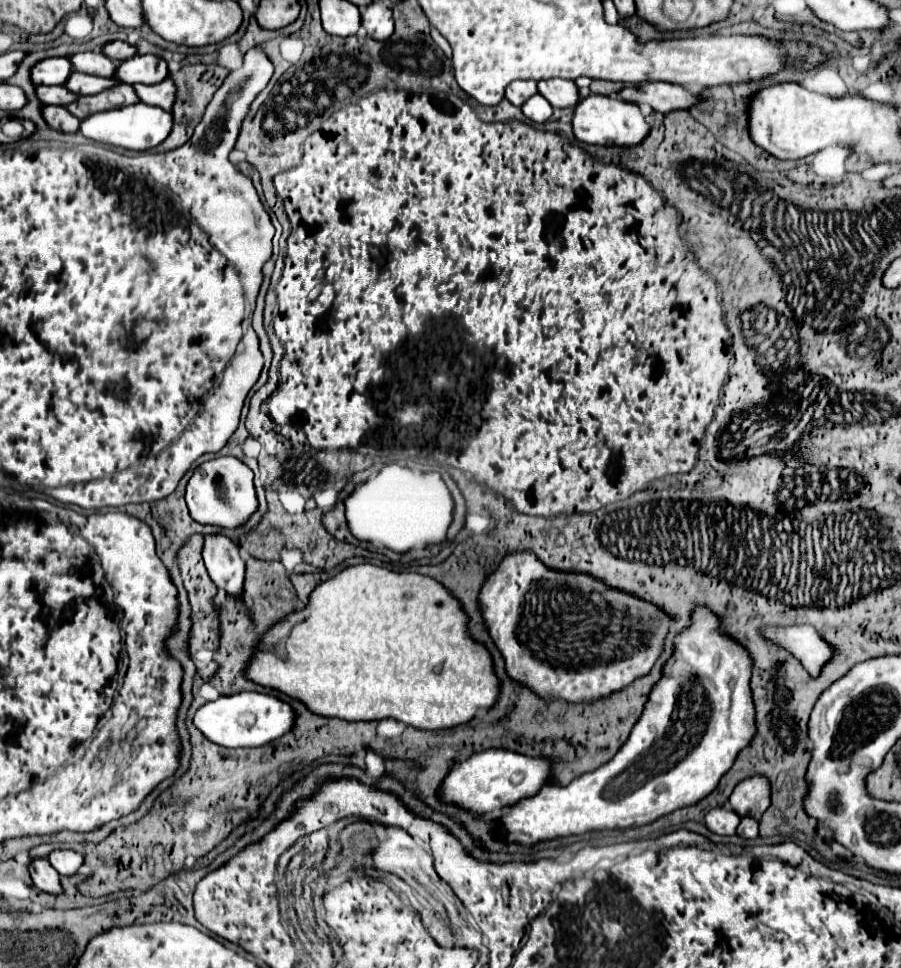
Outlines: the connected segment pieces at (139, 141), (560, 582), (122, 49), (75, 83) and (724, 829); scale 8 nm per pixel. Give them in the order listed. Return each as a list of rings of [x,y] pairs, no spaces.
[[[144,102],[130,104],[128,108],[110,108],[108,112],[96,112],[88,116],[88,120],[80,122],[80,132],[86,138],[102,144],[110,144],[110,146],[122,146],[128,150],[154,148],[170,134],[170,130],[172,130],[172,114],[162,108],[148,106]]]
[[[532,552],[506,554],[504,560],[502,560],[502,564],[498,566],[498,570],[486,578],[486,584],[482,586],[482,592],[480,592],[480,604],[482,604],[482,616],[486,620],[486,626],[490,630],[490,636],[494,638],[494,642],[498,644],[498,648],[500,648],[504,660],[506,660],[508,676],[512,676],[514,680],[518,680],[522,684],[528,684],[532,690],[536,690],[544,698],[564,698],[568,702],[590,702],[590,700],[608,696],[608,694],[612,694],[612,692],[628,686],[634,678],[648,674],[650,668],[654,666],[656,658],[660,656],[662,642],[664,642],[664,636],[666,636],[668,626],[670,626],[668,616],[664,612],[660,612],[656,606],[652,606],[648,602],[642,602],[638,598],[632,598],[630,594],[616,592],[616,590],[604,586],[600,580],[594,580],[594,578],[590,578],[586,574],[554,572],[554,570],[546,568],[542,562],[538,562],[538,558]]]
[[[116,40],[116,42],[106,42],[102,46],[102,54],[112,58],[112,60],[128,60],[136,54],[136,48],[130,46],[128,42],[118,42]]]
[[[72,72],[72,76],[66,80],[66,88],[74,94],[98,94],[106,88],[112,88],[118,80],[116,78],[100,78],[100,76],[90,76],[82,72]]]
[[[718,806],[718,808],[712,808],[706,818],[704,818],[706,826],[716,832],[716,834],[734,834],[738,824],[740,824],[740,816],[736,812],[732,812],[732,808],[724,808],[724,806]]]

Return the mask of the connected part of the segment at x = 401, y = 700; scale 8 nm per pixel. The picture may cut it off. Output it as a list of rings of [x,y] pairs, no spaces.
[[[374,564],[350,566],[342,572],[338,572],[334,578],[322,582],[310,594],[310,602],[308,602],[306,610],[298,610],[270,628],[270,632],[262,638],[258,652],[254,654],[254,658],[246,670],[246,676],[256,684],[276,688],[292,698],[300,698],[312,712],[322,714],[322,716],[342,718],[342,720],[394,718],[398,722],[404,722],[404,724],[420,728],[420,730],[454,728],[454,726],[470,722],[478,710],[482,710],[482,708],[490,710],[498,702],[498,696],[502,692],[502,682],[492,668],[492,654],[482,642],[476,642],[472,638],[472,634],[468,630],[468,620],[470,618],[468,618],[464,606],[460,604],[460,600],[456,600],[454,594],[444,584],[440,584],[438,580],[434,580],[430,576],[424,576],[418,572],[394,572],[394,570],[388,570],[382,566],[374,566]]]

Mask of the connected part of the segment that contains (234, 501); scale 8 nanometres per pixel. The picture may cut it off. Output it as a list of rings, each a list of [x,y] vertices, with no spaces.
[[[220,456],[216,460],[204,462],[194,470],[194,476],[186,488],[186,504],[192,520],[202,526],[218,526],[218,528],[240,528],[256,510],[258,498],[252,484],[252,470],[232,456]]]

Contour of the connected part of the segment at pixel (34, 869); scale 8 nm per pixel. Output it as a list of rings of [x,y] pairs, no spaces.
[[[34,860],[30,866],[30,876],[34,880],[34,886],[40,888],[42,892],[48,892],[48,894],[62,894],[64,888],[60,884],[60,874],[48,864],[48,860]]]

